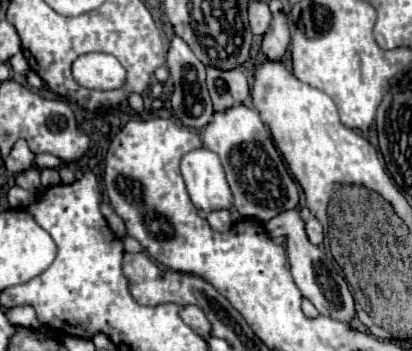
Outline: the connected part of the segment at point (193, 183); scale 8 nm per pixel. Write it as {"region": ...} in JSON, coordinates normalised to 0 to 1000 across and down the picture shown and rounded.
{"region":[[[488,419],[439,453],[439,493],[468,584],[498,607],[566,584],[566,556],[527,436]]]}

